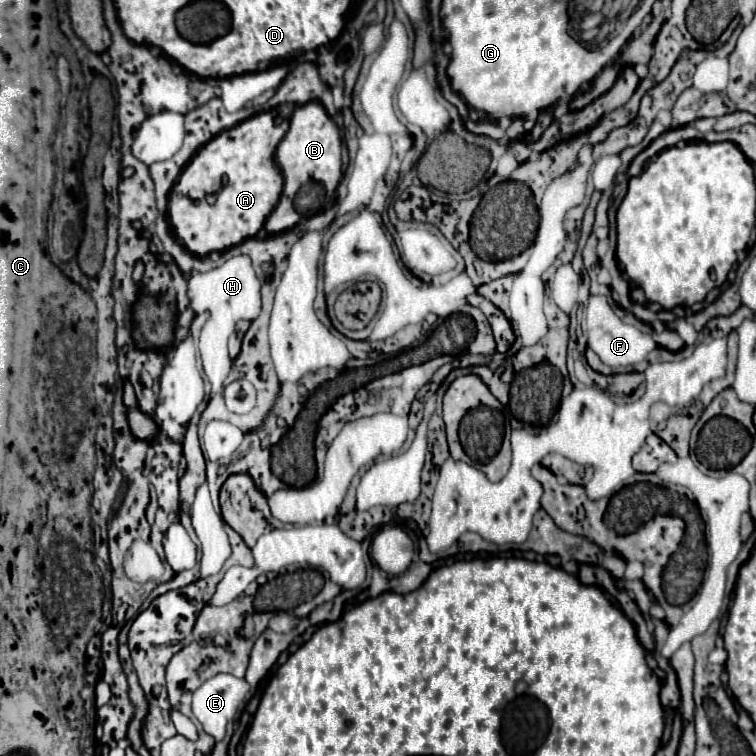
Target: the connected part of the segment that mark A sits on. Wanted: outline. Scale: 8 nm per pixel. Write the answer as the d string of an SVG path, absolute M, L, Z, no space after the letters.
M278 111L254 115L208 141L182 171L169 196L168 219L173 233L194 255L226 251L254 237L282 193L282 175L274 161L276 147L288 131L288 121L278 121Z

